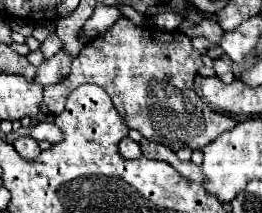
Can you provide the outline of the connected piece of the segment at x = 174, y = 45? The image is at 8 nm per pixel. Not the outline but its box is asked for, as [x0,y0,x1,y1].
[44,17,236,151]

